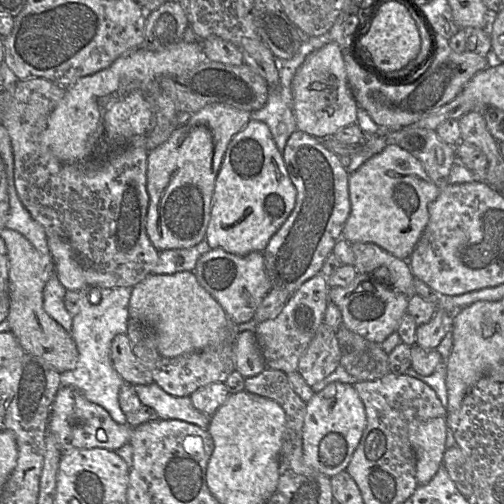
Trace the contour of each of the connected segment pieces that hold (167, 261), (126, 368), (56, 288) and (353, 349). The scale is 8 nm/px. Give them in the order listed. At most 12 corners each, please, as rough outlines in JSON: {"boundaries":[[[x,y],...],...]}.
{"boundaries":[[[197,245],[159,251],[152,274],[193,271],[198,258],[211,248]],[[126,334],[111,344],[111,360],[124,382],[149,385],[153,377]],[[57,275],[43,290],[43,307],[71,333],[73,316],[64,304],[66,291]],[[348,330],[336,336],[340,365],[359,382],[390,372],[380,344]]]}

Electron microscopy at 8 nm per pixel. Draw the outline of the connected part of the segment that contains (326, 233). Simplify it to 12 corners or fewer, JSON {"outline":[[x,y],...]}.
{"outline":[[298,129],[282,156],[296,203],[262,253],[293,295],[342,239],[349,173]]}

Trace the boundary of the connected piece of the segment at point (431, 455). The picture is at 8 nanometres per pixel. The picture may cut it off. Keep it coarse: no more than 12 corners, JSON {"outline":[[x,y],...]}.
{"outline":[[445,417],[409,422],[418,485],[427,484],[447,449]]}

